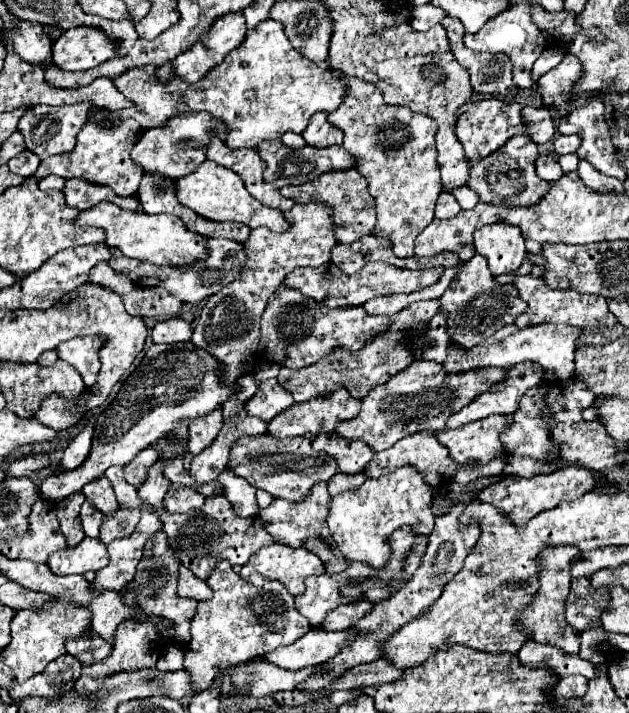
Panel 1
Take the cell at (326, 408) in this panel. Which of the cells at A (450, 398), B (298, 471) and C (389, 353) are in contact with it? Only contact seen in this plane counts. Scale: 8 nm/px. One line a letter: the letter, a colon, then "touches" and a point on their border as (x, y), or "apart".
A: touches (353, 416)
B: touches (289, 436)
C: touches (331, 393)

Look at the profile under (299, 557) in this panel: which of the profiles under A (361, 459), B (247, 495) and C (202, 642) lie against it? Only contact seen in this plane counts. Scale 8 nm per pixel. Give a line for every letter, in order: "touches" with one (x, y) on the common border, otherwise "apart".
A: apart
B: apart
C: touches (269, 579)

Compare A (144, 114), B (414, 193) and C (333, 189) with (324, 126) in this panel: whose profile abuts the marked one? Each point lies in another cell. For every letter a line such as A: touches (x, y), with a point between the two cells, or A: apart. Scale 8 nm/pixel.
A: touches (310, 118)
B: touches (337, 127)
C: apart

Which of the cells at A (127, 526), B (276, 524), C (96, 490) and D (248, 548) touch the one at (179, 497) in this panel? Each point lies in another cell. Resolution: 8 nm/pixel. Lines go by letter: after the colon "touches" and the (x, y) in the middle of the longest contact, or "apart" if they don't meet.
A: apart
B: apart
C: apart
D: touches (190, 510)

